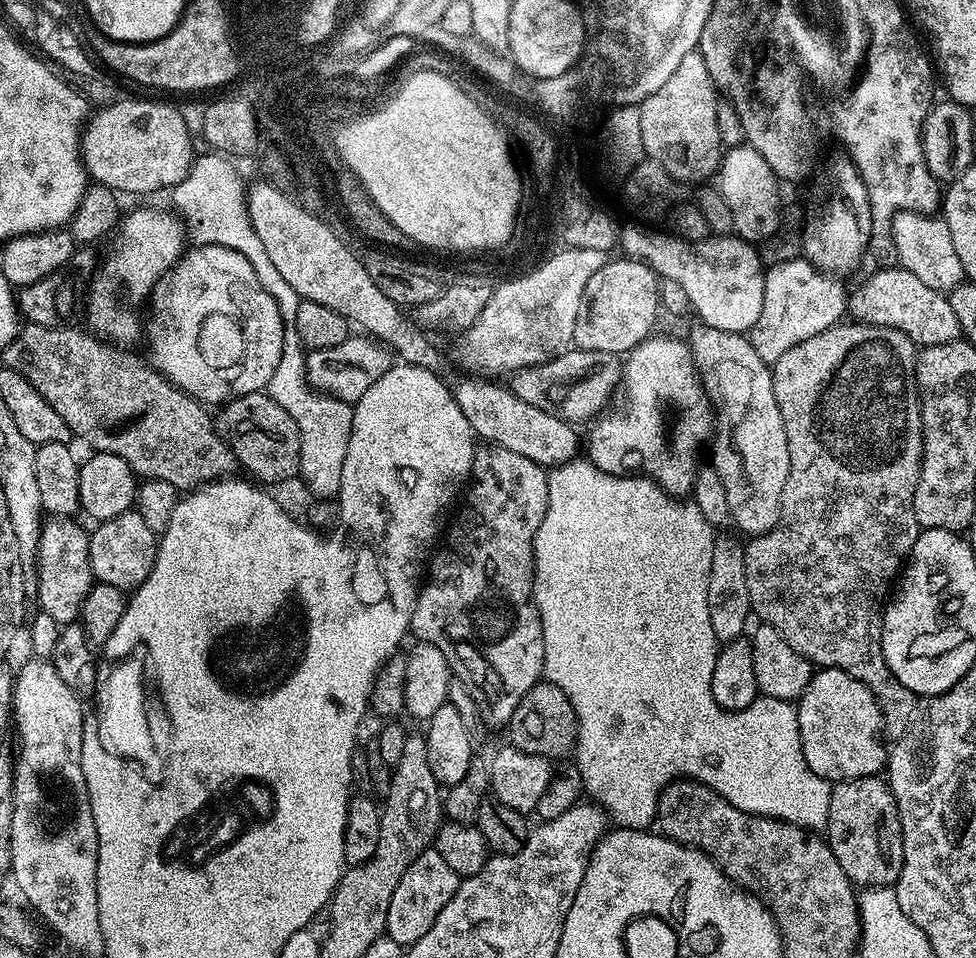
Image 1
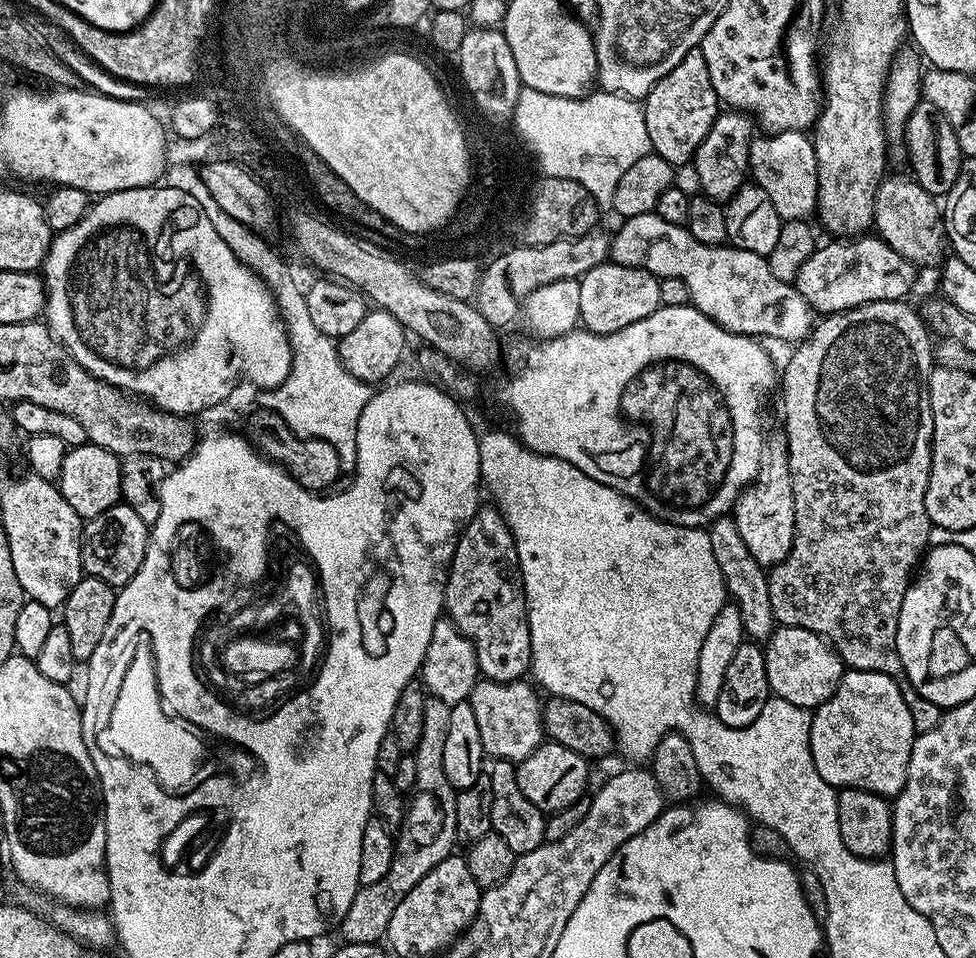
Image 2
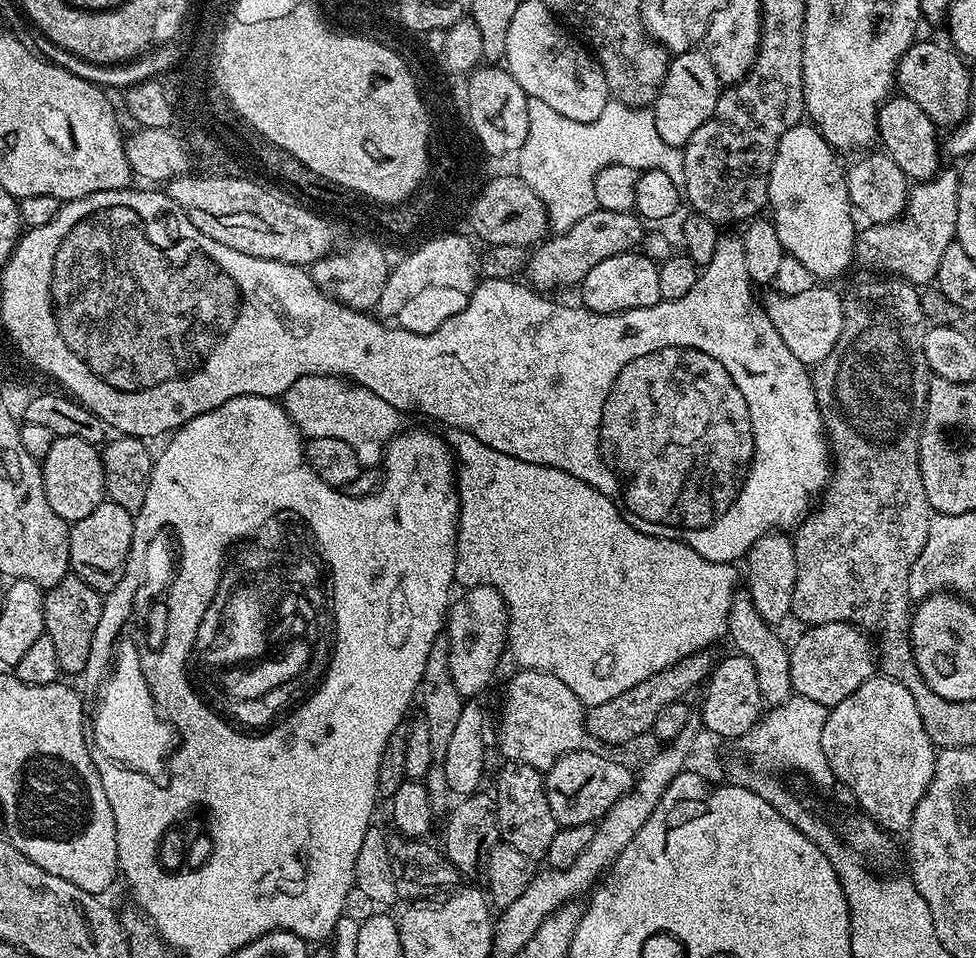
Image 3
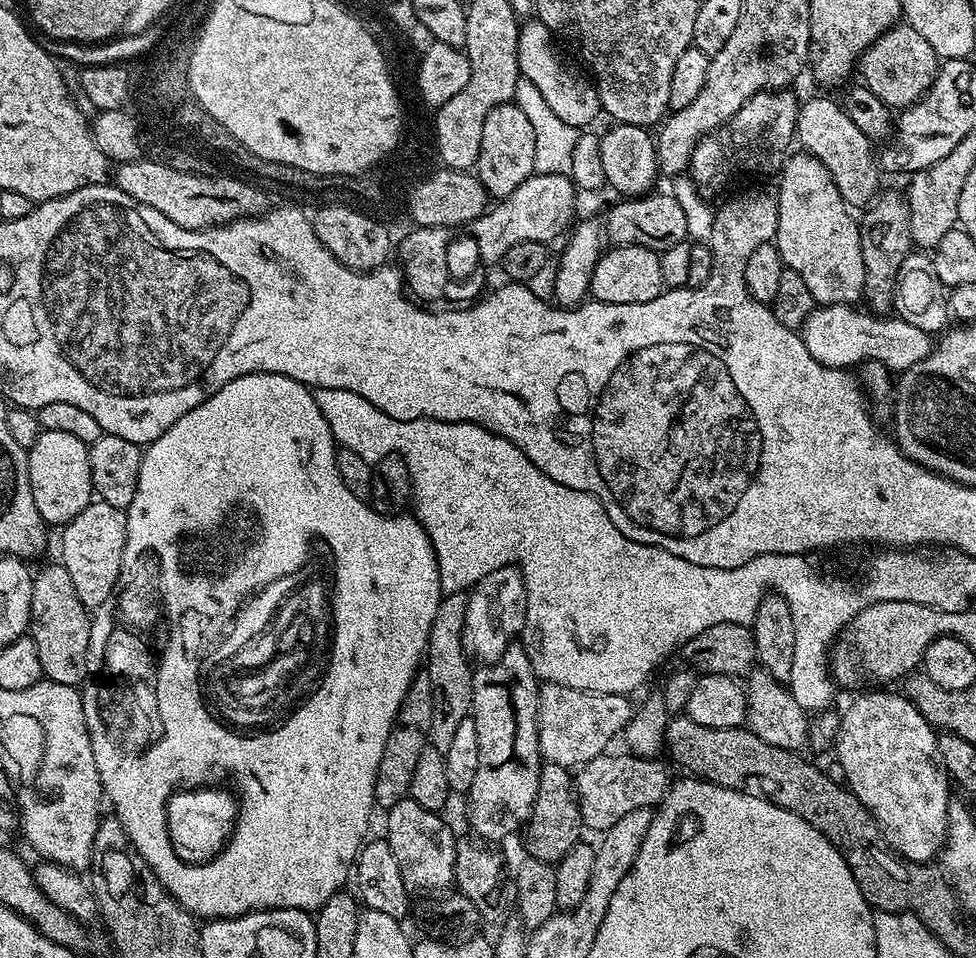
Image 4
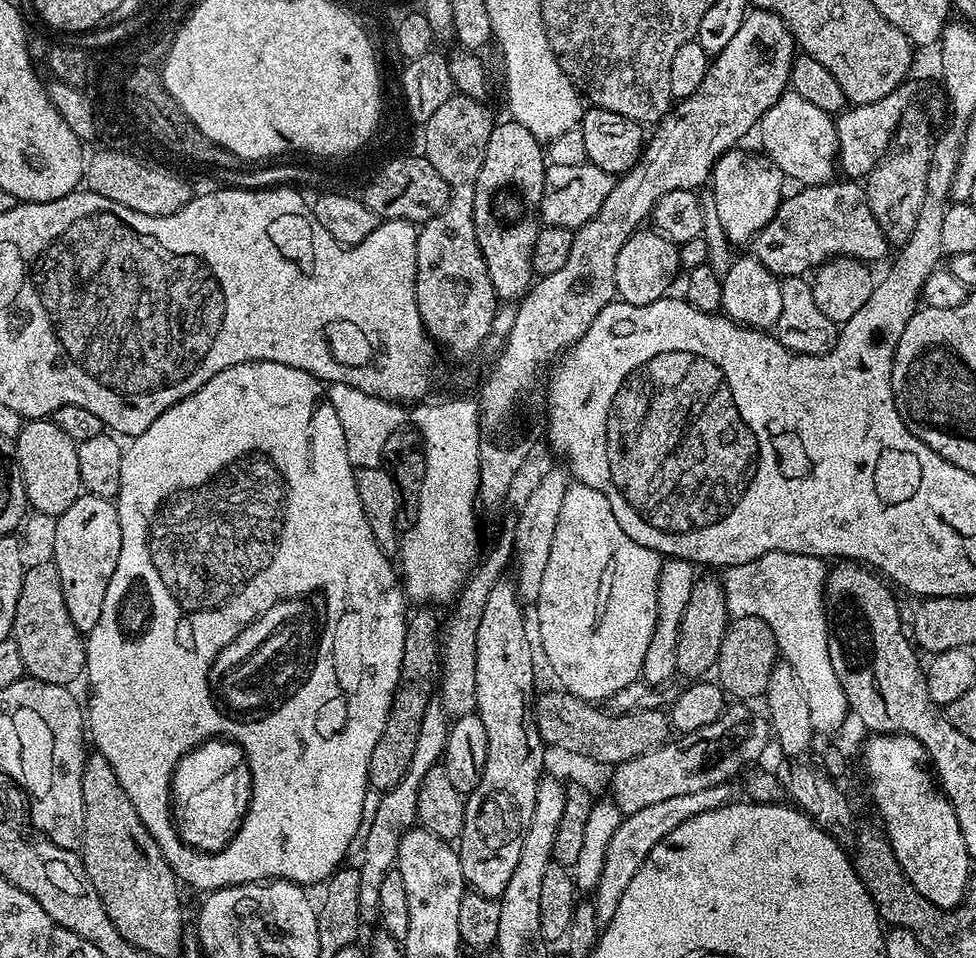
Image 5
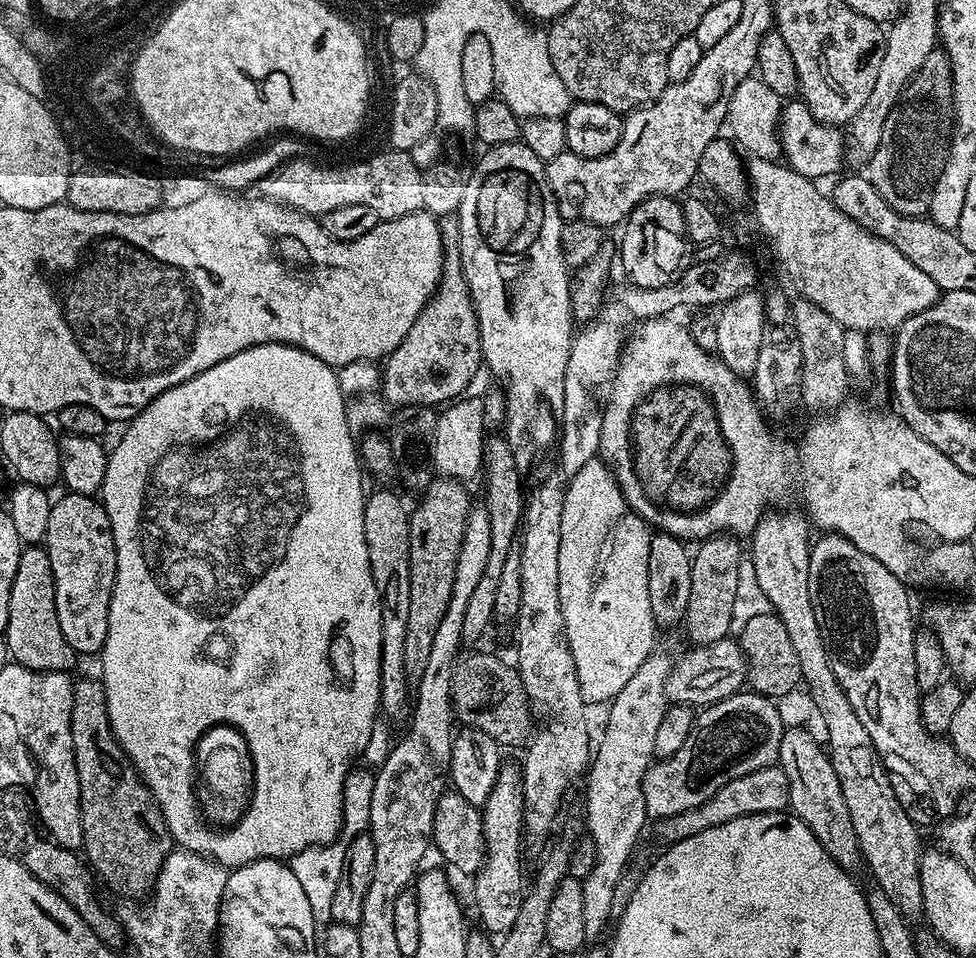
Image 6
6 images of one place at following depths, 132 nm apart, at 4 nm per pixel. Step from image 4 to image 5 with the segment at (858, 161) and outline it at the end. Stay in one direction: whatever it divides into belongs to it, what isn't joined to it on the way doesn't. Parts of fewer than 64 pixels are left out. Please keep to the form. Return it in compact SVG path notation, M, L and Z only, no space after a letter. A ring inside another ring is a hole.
M784 92L774 102L758 125L763 155L773 160L789 181L801 180L801 185L827 184L838 172L836 122L826 110L818 110L814 102L806 102L802 94Z

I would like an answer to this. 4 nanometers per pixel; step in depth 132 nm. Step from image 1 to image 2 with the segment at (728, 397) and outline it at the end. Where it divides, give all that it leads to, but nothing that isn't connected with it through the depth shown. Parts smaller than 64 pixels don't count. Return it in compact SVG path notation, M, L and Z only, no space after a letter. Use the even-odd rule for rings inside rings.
M783 447L773 450L772 461L769 464L767 461L758 479L740 493L736 499L734 519L738 534L742 534L742 542L746 542L746 550L754 554L754 562L771 570L788 557L794 542L794 490Z

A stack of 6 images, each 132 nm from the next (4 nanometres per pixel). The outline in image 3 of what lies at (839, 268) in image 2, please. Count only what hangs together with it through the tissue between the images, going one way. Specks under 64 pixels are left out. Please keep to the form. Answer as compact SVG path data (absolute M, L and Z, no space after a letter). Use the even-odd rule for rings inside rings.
M948 166L941 167L940 171L935 176L930 177L928 180L921 180L913 183L908 189L908 200L904 204L904 211L900 213L897 219L891 220L888 224L874 224L869 223L868 228L860 228L858 235L855 238L855 259L861 260L868 268L873 268L873 273L876 274L887 274L892 278L899 278L906 280L910 284L917 286L923 286L923 284L931 285L935 281L936 275L938 274L938 265L942 262L942 254L946 251L946 246L950 246L956 239L956 227L958 226L958 186L960 185L960 174L959 171L954 167L948 168Z

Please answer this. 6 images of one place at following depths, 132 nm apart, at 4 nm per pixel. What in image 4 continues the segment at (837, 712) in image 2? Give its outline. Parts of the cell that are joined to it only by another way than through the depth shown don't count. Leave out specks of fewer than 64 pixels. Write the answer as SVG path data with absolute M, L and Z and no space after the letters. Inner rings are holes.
M868 692L843 710L834 739L836 760L844 771L843 783L874 817L888 847L910 862L928 864L939 857L947 836L950 777L940 756L937 729L922 718L907 696L896 692Z

